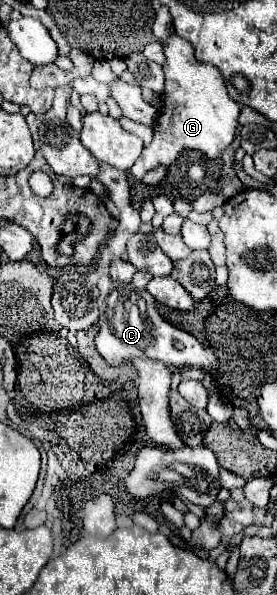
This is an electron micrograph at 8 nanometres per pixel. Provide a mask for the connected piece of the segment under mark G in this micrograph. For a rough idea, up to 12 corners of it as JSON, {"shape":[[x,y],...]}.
{"shape":[[178,35],[164,43],[166,89],[130,173],[186,149],[220,159],[240,105],[220,71]]}

